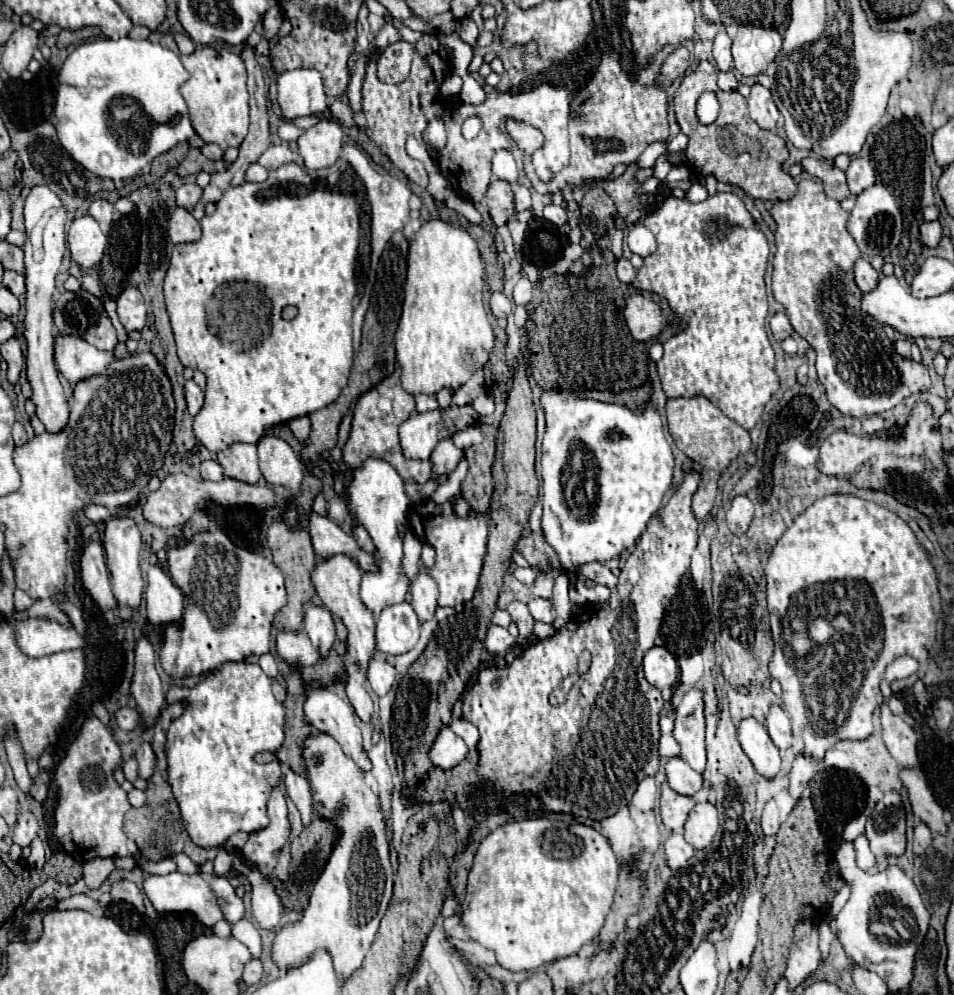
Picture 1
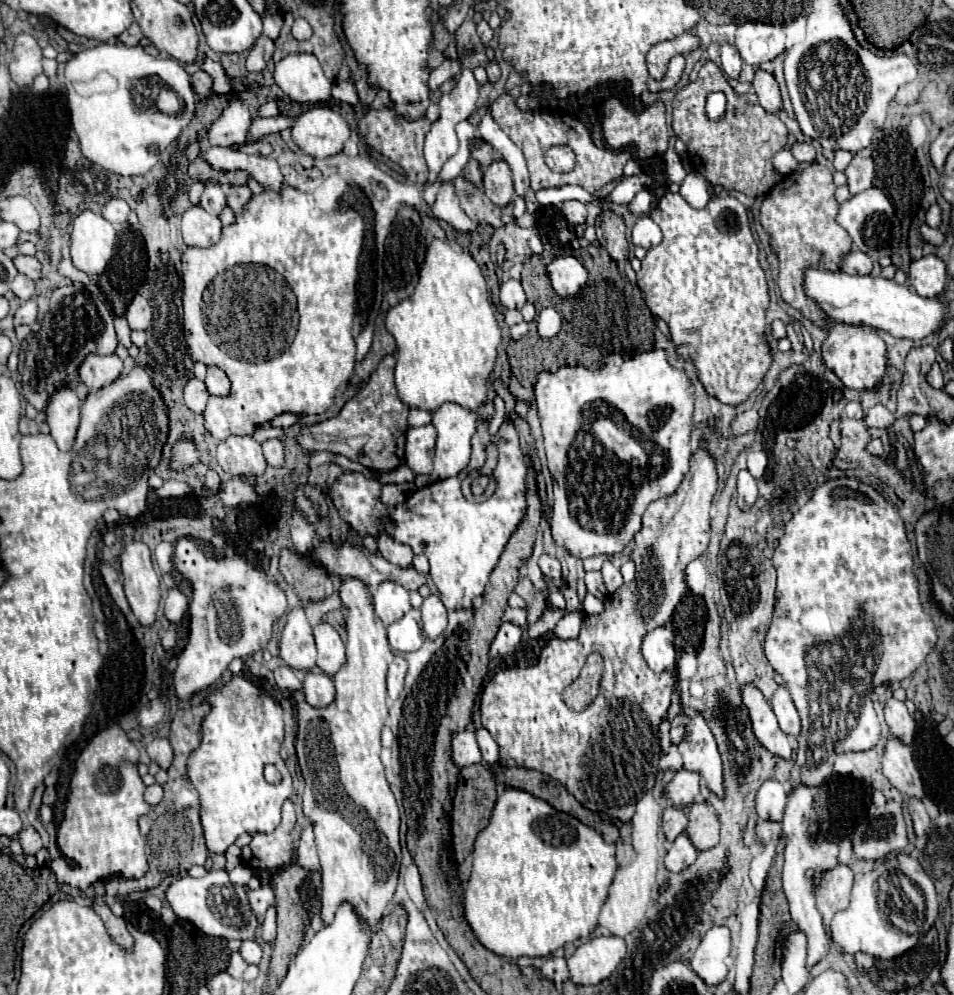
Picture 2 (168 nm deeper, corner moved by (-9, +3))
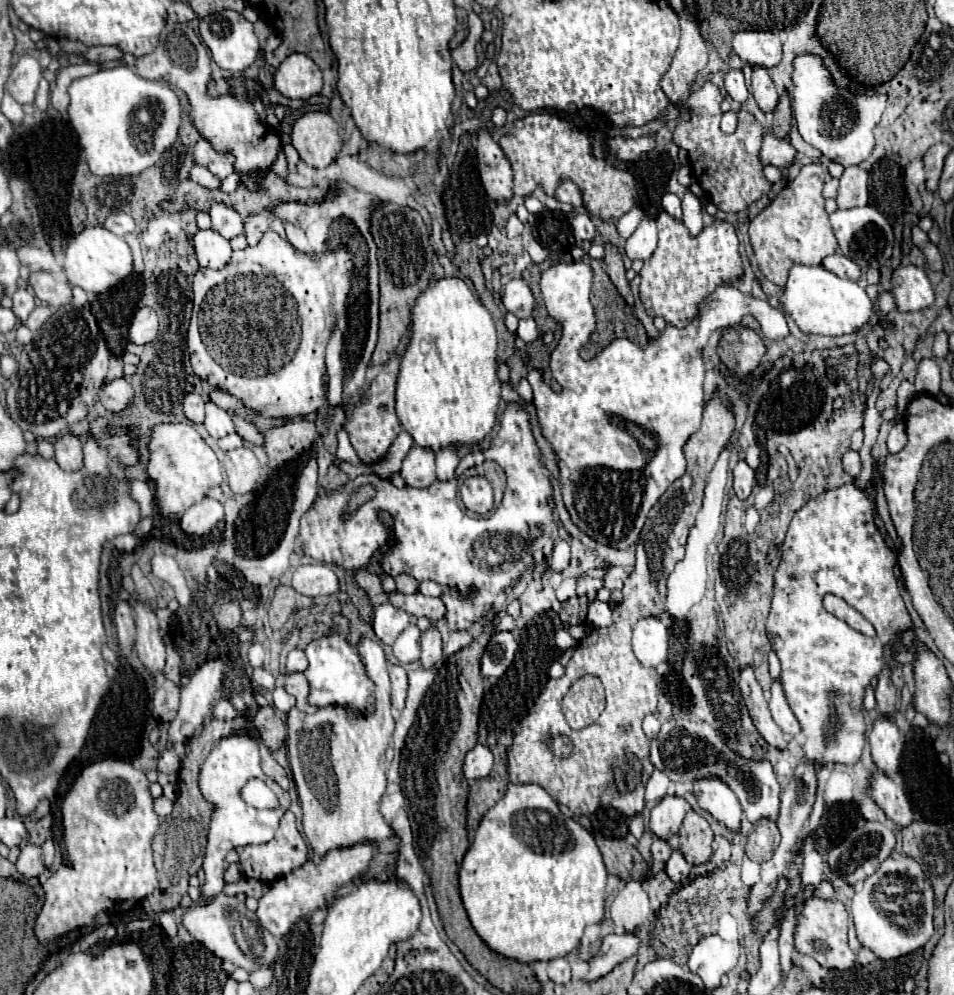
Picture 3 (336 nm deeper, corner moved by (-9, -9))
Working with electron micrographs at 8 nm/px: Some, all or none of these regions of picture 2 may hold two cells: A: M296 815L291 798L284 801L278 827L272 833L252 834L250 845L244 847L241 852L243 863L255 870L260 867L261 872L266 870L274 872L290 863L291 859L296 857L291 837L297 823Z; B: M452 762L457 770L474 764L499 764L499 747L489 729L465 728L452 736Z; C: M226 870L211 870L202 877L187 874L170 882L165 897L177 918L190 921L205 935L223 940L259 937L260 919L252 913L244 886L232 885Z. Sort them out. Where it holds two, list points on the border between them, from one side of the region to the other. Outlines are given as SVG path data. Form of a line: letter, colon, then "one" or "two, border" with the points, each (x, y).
A: one
B: two, border (475, 730), (474, 735), (483, 762)
C: one

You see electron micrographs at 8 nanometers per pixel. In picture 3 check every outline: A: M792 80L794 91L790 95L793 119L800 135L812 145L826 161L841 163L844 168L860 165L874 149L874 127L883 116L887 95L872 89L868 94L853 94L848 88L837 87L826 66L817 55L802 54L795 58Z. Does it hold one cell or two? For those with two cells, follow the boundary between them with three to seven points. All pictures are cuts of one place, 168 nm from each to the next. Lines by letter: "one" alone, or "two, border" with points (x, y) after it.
A: one

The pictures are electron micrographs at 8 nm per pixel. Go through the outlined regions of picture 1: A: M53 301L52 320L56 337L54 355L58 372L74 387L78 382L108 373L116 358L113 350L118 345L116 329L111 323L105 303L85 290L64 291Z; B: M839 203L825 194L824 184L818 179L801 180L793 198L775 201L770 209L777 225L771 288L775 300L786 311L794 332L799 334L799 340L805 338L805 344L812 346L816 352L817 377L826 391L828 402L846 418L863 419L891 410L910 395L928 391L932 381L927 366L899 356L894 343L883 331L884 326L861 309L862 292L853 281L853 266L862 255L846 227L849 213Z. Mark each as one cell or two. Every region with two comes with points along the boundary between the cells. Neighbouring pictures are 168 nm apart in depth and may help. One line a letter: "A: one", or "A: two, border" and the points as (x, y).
A: two, border (56, 337), (59, 335), (78, 335), (94, 347), (112, 353)
B: one

